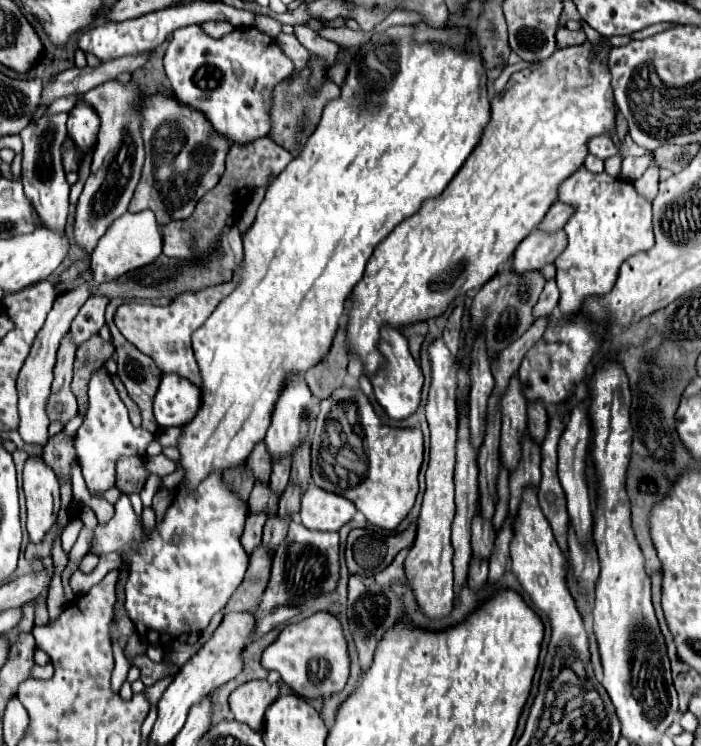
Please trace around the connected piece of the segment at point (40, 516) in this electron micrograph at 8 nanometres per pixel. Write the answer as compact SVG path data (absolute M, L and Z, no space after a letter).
M28 458L24 466L24 496L28 510L30 542L42 542L46 532L54 526L61 508L60 484L56 474L44 466L40 458Z

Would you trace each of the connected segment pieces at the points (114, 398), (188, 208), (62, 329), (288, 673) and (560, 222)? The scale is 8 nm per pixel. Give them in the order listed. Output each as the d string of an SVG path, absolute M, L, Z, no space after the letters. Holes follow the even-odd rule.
M106 366L92 372L88 384L88 410L82 426L76 432L76 454L90 494L102 494L114 486L114 466L124 456L146 456L148 444L154 436L148 430L134 428L124 402L120 400Z
M152 94L144 98L144 106L140 106L140 118L144 118L140 132L146 160L136 194L128 206L130 212L152 210L160 226L172 220L184 220L194 212L198 200L212 190L224 174L224 158L230 150L230 142L212 134L212 126L208 126L204 114L196 114L190 106L180 106L174 100L176 98L166 94Z
M78 286L78 288L60 294L60 298L56 298L54 308L50 310L48 318L44 322L44 326L40 328L34 346L20 370L18 376L18 410L20 410L20 436L26 444L34 444L34 446L44 446L48 442L48 426L50 420L46 416L46 402L50 396L50 384L52 384L52 368L56 364L56 352L58 352L58 344L62 340L62 336L70 330L70 322L74 320L74 316L78 314L78 310L88 300L88 296L92 294L90 286Z
M316 612L314 616L288 624L278 640L270 644L262 654L262 666L266 670L280 672L282 680L302 698L322 698L326 694L340 692L350 676L350 656L342 626L336 616L328 612ZM310 664L310 678L308 678Z
M556 200L552 204L552 208L548 210L548 214L544 216L544 220L538 224L540 230L548 230L548 232L554 232L554 230L560 230L564 226L564 222L568 222L568 218L572 216L572 206Z

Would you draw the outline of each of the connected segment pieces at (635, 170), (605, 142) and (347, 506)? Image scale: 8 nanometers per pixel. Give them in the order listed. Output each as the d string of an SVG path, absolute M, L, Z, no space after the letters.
M652 152L646 154L646 156L636 156L636 158L628 156L628 158L622 160L622 174L620 174L620 178L634 182L634 180L638 180L644 174L644 170L650 164L652 164Z
M596 136L596 138L592 138L588 142L588 148L590 148L590 154L598 156L600 160L606 160L606 158L616 154L616 146L614 146L610 136Z
M308 484L302 494L300 520L308 530L338 532L356 514L356 506L338 494L326 492L316 484Z

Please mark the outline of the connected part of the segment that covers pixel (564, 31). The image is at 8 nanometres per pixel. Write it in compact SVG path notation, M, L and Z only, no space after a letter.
M566 26L560 28L560 46L572 46L572 44L582 44L586 40L584 30L568 30Z

